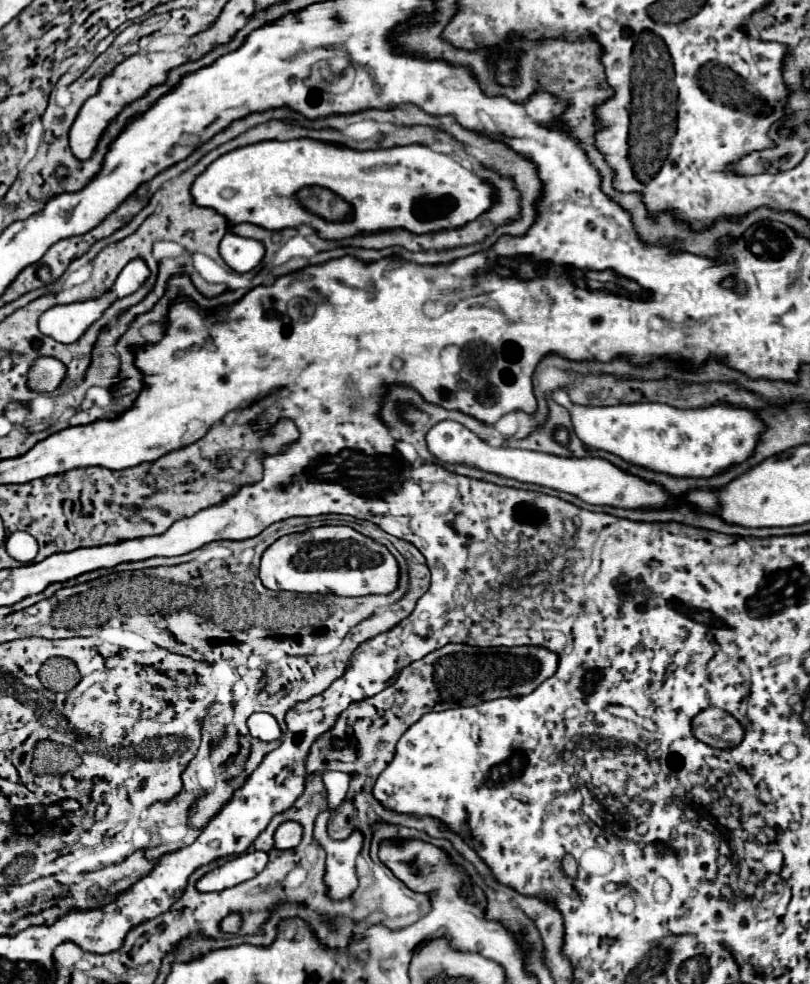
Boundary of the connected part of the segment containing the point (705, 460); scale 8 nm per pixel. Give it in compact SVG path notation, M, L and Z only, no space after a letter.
M554 391L552 399L570 411L576 435L590 447L604 449L622 457L628 463L668 473L674 477L712 477L726 467L744 461L756 447L758 435L764 425L748 409L734 409L730 405L714 405L706 409L676 409L662 403L636 403L636 405L616 405L616 407L584 407L574 405L564 391Z

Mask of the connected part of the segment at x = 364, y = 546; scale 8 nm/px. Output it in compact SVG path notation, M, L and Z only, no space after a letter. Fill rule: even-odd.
M320 525L304 533L276 539L260 559L258 577L266 589L296 593L334 593L344 597L390 595L398 589L400 567L396 557L374 539L348 525Z

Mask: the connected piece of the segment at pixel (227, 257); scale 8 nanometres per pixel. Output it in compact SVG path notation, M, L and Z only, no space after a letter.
M228 235L222 239L220 253L224 255L222 259L238 273L252 271L258 267L260 259L264 257L264 247L262 243L254 239L240 239L236 235Z

